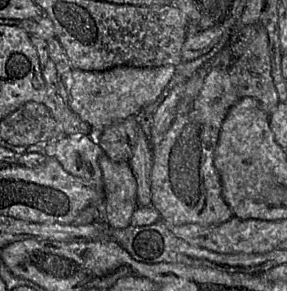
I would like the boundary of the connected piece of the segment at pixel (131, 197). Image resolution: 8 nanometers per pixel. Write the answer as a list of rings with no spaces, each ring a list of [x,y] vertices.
[[[102,153],[99,166],[103,175],[105,226],[126,228],[138,207],[137,182],[128,161],[114,162]]]

